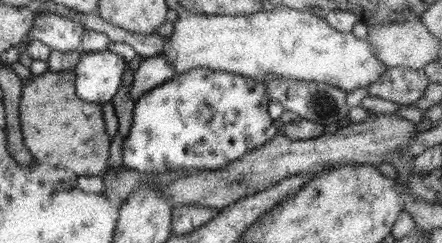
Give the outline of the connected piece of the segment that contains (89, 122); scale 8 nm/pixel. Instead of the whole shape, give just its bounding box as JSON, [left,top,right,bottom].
[20,71,111,176]

